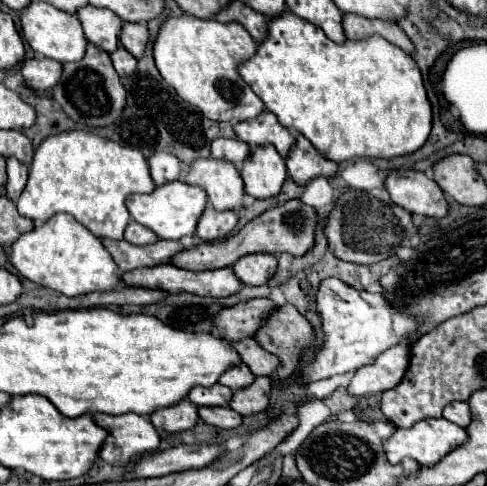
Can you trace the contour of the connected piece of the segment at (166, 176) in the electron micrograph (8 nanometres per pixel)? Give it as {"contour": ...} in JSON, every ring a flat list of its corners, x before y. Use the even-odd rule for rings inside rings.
{"contour":[[152,154,152,158,148,158,148,166,156,186,174,182,180,176,180,162,174,154]]}

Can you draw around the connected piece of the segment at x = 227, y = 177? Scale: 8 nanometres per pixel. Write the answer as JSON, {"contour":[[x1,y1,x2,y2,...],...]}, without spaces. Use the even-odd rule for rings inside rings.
{"contour":[[198,158,196,162,192,162,184,182,204,188,208,202,216,210,238,212,242,206,244,182,232,162,218,158]]}

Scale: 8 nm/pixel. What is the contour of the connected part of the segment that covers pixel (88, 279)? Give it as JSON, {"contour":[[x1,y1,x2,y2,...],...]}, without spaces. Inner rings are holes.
{"contour":[[56,214,48,222,42,222,40,226,36,224,10,246,8,260,30,282,66,296,80,296,94,290,112,290,122,286,118,266,102,246,100,238,80,226,80,222,76,222,70,214]]}

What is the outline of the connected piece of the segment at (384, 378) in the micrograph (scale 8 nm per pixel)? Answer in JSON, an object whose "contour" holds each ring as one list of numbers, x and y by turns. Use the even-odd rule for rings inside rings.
{"contour":[[394,346,392,350,380,354,372,366,364,366,354,374,348,384,348,394,360,398,394,388,402,380,408,360,408,350,404,350,404,346]]}

